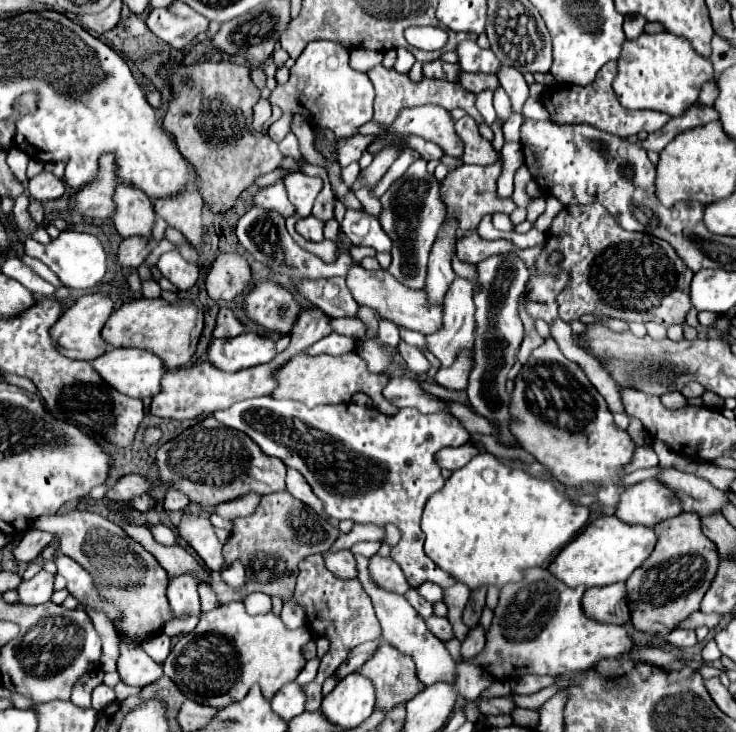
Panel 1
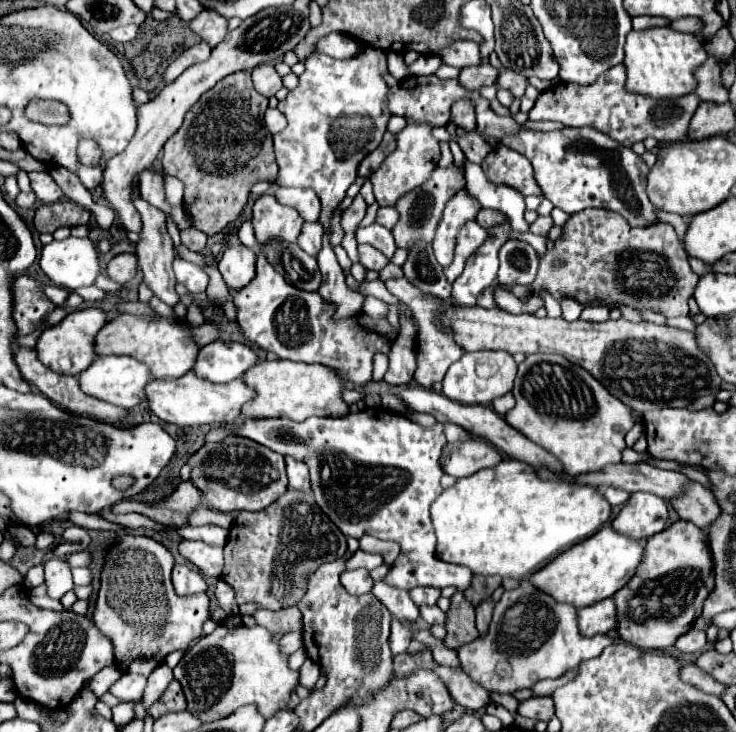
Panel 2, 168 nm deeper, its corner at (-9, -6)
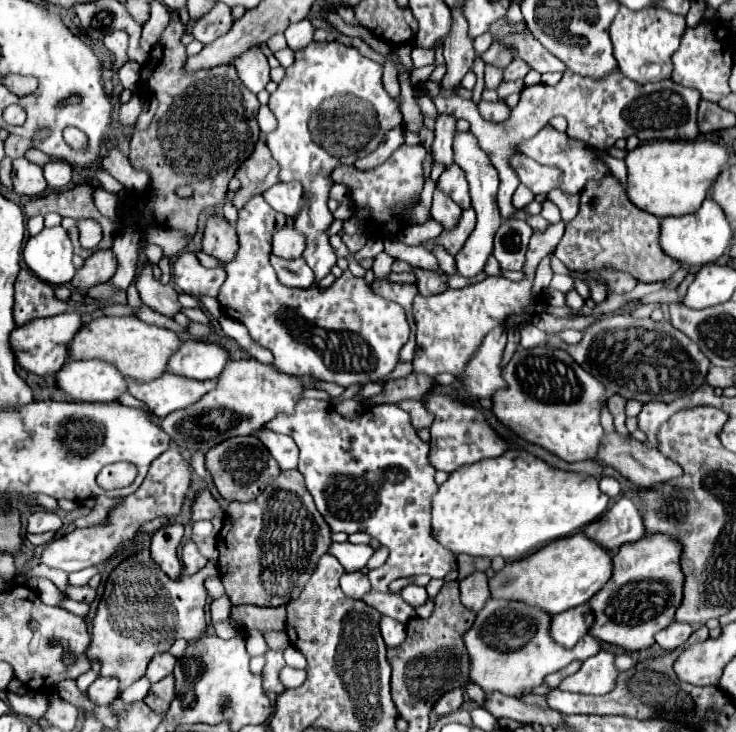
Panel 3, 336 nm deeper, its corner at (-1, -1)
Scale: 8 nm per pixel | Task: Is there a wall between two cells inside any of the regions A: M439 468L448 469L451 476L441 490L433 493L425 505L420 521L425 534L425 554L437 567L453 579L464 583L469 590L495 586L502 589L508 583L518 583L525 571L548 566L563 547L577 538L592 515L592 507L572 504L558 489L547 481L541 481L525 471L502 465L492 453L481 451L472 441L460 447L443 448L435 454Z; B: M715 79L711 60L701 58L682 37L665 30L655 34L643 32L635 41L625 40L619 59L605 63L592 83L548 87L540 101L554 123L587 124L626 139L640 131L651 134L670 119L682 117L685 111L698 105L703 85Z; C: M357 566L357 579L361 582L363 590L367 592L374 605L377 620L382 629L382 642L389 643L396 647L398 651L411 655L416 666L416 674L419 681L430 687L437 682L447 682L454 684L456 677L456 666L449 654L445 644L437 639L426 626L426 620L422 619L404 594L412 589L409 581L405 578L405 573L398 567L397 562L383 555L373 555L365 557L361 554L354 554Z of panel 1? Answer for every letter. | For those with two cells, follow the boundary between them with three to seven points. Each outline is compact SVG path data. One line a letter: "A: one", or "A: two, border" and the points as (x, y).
A: two, border (481, 451), (466, 464), (452, 472)
B: two, border (618, 60), (617, 72), (611, 83), (616, 98), (626, 108), (658, 110), (671, 118)
C: two, border (370, 558), (368, 570), (372, 578), (386, 590), (403, 595)

